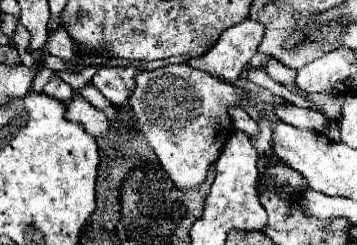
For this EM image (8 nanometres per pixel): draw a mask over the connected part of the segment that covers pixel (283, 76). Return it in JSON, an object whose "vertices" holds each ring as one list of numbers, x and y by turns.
{"vertices":[[273,59,273,63,269,63,269,67,265,67,265,71,279,83,287,85,291,91,299,91,297,87,293,87,293,79,295,79,295,69,287,69,285,65,281,65,277,59]]}

